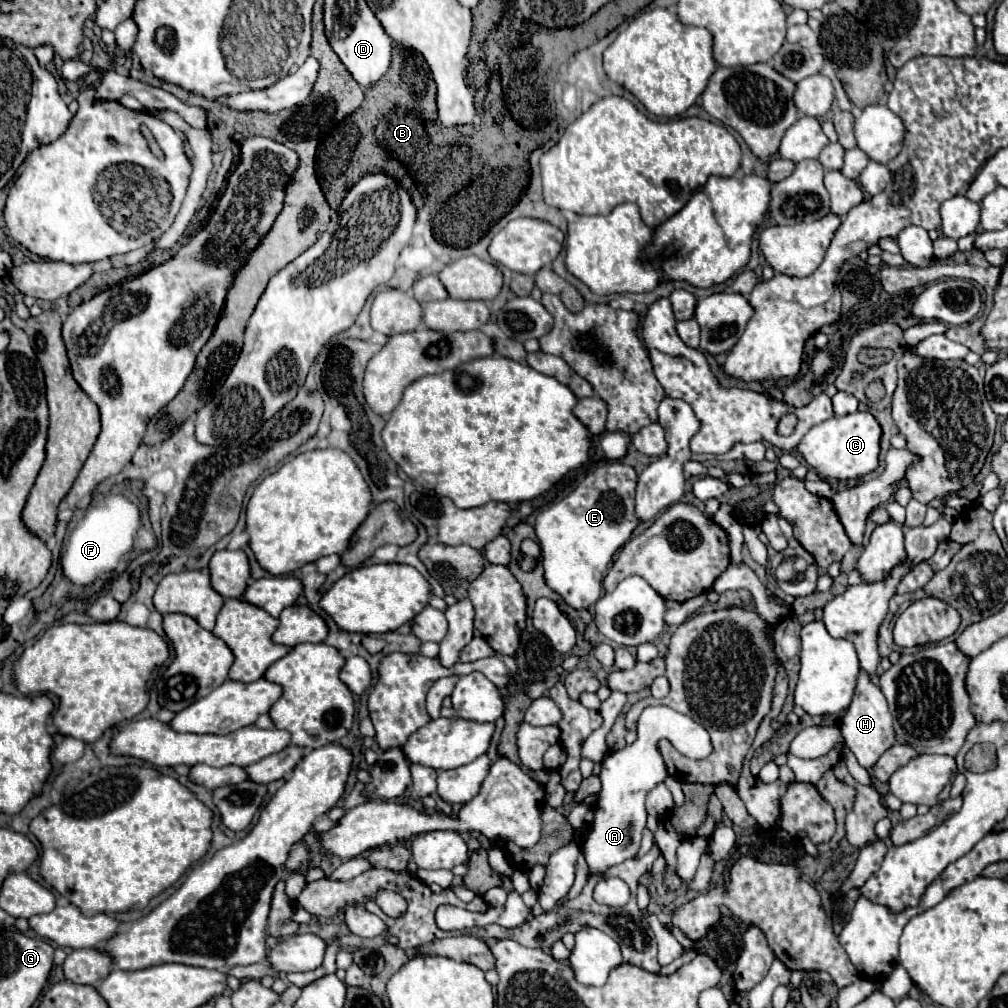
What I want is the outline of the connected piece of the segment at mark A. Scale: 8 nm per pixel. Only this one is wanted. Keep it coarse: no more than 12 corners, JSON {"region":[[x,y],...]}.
{"region":[[650,706],[638,738],[602,762],[602,792],[582,846],[590,872],[636,856],[646,794],[668,776],[665,738],[712,752],[688,716]]}

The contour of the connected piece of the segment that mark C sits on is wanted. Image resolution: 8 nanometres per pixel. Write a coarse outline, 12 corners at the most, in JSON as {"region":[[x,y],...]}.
{"region":[[870,412],[834,416],[798,444],[826,480],[878,468],[882,428]]}

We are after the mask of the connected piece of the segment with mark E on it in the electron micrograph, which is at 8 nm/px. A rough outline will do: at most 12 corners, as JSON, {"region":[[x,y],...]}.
{"region":[[598,466],[536,518],[546,582],[600,598],[640,522],[632,466]]}

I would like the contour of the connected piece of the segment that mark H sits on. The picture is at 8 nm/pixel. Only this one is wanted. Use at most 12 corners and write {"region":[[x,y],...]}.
{"region":[[860,672],[842,718],[846,746],[868,770],[896,742],[888,702]]}

